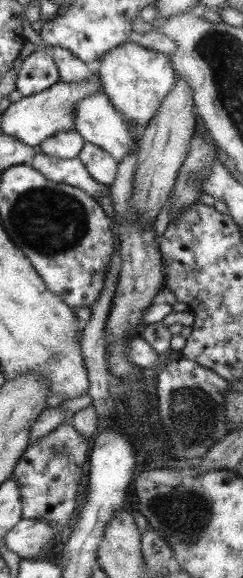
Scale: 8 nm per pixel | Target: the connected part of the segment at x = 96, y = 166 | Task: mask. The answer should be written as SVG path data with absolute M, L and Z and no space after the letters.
M84 142L77 158L82 162L94 181L111 185L112 180L115 178L117 163L105 151Z

